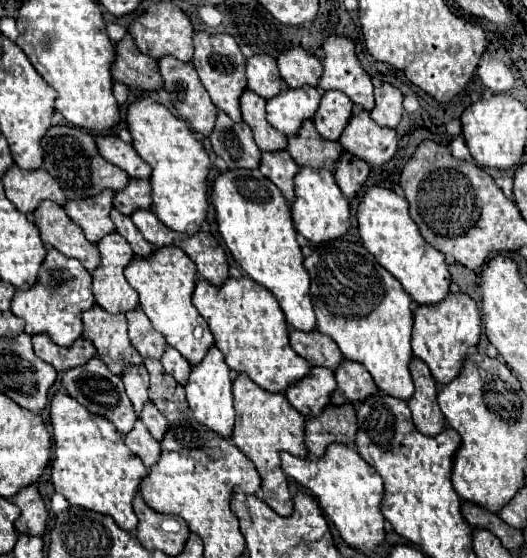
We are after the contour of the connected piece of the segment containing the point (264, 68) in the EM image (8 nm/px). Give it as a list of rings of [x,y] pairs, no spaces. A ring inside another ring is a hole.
[[[257,54],[247,58],[247,86],[263,98],[273,98],[283,88],[273,56]]]

